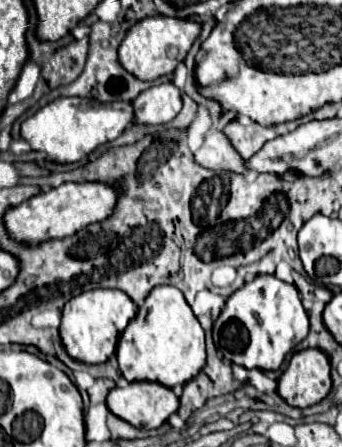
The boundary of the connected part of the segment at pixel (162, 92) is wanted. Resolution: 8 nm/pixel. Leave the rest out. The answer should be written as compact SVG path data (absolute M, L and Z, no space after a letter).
M163 82L147 88L133 100L135 122L165 124L181 110L181 90L173 82Z

